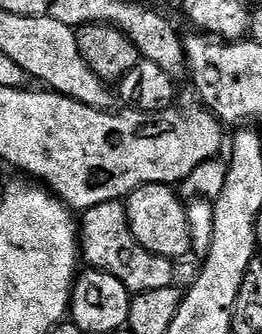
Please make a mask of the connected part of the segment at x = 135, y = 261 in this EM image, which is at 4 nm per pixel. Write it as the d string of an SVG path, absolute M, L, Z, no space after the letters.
M123 200L101 202L97 206L86 209L82 216L78 221L79 246L82 263L88 269L113 274L132 294L145 290L170 288L176 283L176 265L157 254L149 254L149 250L145 250L145 246L141 246L137 238L133 238L129 230L127 205Z

